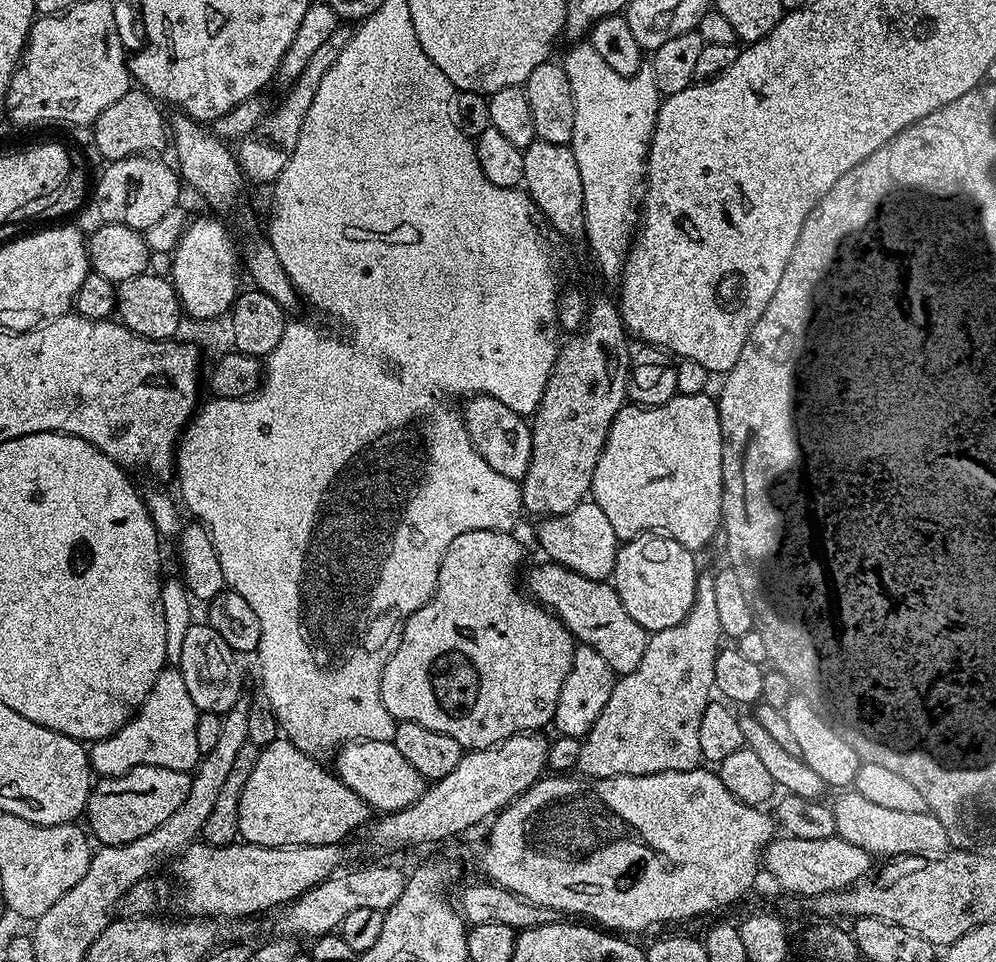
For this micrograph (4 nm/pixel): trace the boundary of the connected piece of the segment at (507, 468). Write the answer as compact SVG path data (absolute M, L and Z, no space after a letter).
M474 396L465 399L463 404L464 425L472 444L482 454L484 461L494 470L498 470L498 474L517 482L523 481L532 461L531 423L493 396Z

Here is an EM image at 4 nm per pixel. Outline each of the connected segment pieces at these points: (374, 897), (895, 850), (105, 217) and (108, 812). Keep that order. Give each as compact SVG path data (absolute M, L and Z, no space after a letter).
M372 864L369 868L356 868L353 872L341 870L329 880L313 886L309 892L303 892L298 900L291 901L279 913L280 932L285 937L315 938L335 933L346 914L353 910L370 908L385 913L390 906L394 906L394 902L398 902L398 898L402 898L402 890L407 881L405 869L395 868L392 864Z
M854 790L839 793L836 804L831 805L836 823L836 835L854 846L862 846L862 850L871 852L873 857L895 858L897 856L943 856L950 848L950 837L946 834L946 826L938 822L933 812L922 814L905 814L899 810L885 810L862 798Z
M152 154L128 156L124 160L111 161L103 169L105 172L101 174L100 181L97 184L95 181L94 184L94 200L96 196L96 208L100 211L99 219L103 223L121 224L143 230L154 226L154 222L158 222L158 218L162 218L162 214L166 214L166 210L177 207L179 200L176 199L180 196L180 188L182 189L181 177L171 163L163 164L162 161L156 159L160 158Z
M138 766L117 776L105 776L92 785L92 793L86 809L86 828L93 837L100 839L101 845L125 844L158 830L170 814L186 802L190 794L192 778L189 773L166 770L158 766Z

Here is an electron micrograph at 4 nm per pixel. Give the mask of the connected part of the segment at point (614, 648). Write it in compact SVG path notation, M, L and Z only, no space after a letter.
M543 563L529 570L527 591L555 612L583 647L598 650L613 672L623 674L637 668L648 645L649 633L626 614L626 606L622 606L622 598L618 598L611 583L591 580L560 564Z

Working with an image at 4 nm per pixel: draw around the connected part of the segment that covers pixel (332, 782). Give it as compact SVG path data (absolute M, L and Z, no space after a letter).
M278 738L260 749L258 762L254 762L254 770L250 770L250 778L246 778L246 786L242 786L242 798L238 798L238 830L239 839L246 844L257 844L267 848L282 846L326 846L327 844L345 843L351 832L365 827L370 820L370 809L350 786L340 781L335 771L327 772L320 765L319 759L298 750L287 738Z

